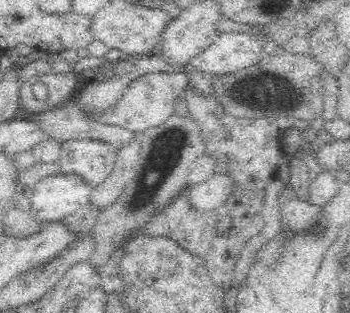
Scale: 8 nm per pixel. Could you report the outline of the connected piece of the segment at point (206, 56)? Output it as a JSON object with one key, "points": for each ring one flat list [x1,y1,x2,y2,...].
{"points":[[227,30,220,32,213,44,199,56,191,58,189,64,195,66,195,70,201,70,201,73,231,74,259,63,263,56,263,46,253,36]]}

